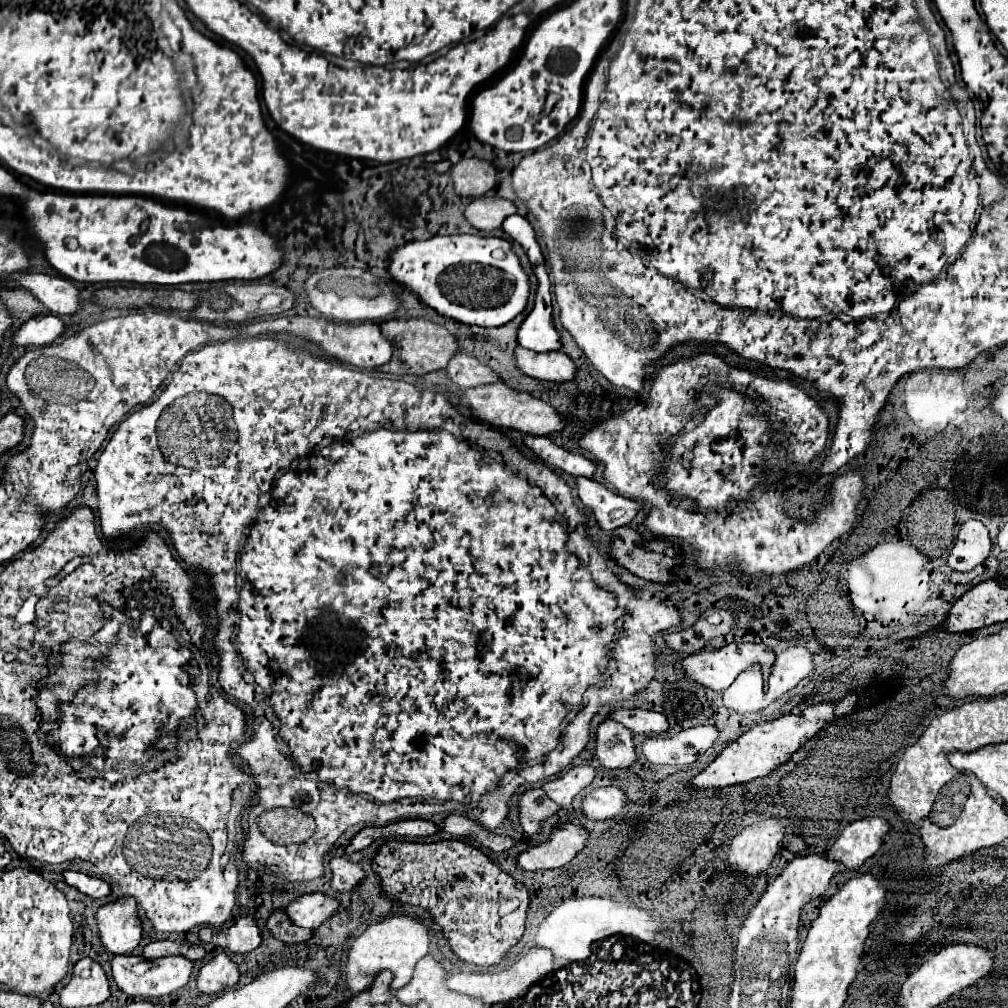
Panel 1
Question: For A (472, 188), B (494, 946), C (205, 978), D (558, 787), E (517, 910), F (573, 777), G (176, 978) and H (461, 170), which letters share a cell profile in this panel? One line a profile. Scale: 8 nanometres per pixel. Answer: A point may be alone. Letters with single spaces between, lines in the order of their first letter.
A H
B E
C
D F
G

